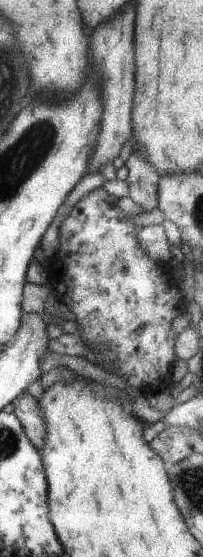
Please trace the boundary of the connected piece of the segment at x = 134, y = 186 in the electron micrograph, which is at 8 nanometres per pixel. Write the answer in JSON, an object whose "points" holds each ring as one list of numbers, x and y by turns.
{"points":[[132,152,124,165,129,170,129,177,126,180,129,185,128,197,141,207,143,212,155,210,158,207,160,177,154,166,151,166,138,152]]}

